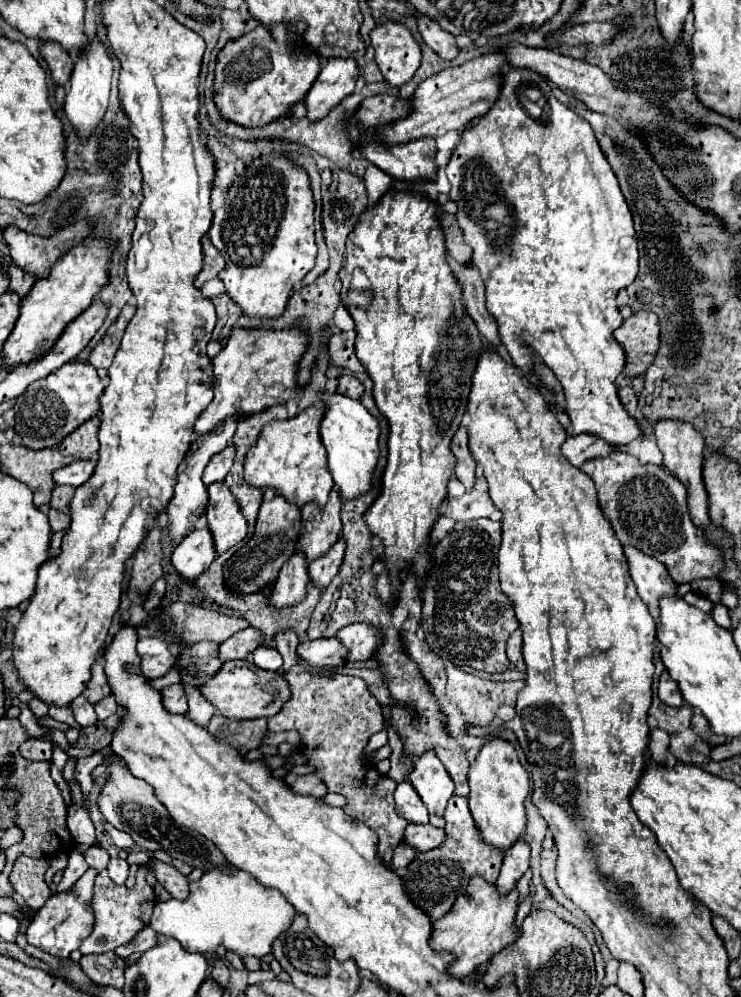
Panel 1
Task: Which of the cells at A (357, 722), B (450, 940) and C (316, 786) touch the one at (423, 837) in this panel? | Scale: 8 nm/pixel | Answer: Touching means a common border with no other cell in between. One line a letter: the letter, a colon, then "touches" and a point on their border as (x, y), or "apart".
A: touches (403, 832)
B: apart
C: apart

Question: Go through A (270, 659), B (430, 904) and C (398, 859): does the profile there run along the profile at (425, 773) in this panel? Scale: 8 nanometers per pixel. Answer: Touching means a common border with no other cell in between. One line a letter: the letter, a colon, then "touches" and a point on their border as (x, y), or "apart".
A: apart
B: touches (447, 804)
C: apart

